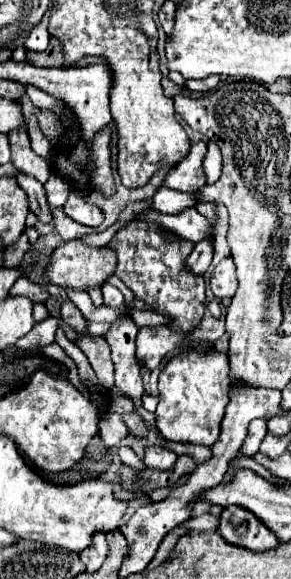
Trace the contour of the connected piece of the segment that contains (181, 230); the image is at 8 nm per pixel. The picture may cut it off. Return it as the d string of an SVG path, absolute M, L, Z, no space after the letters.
M194 207L184 209L178 215L164 215L164 213L158 213L158 211L150 209L150 213L144 219L152 221L152 223L158 221L166 229L170 229L170 231L174 231L178 235L184 235L192 243L198 243L200 239L204 239L208 235L208 221L206 221L206 217L200 215Z

